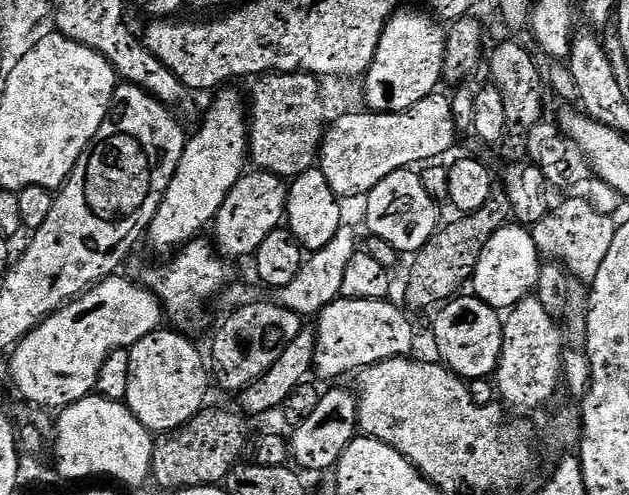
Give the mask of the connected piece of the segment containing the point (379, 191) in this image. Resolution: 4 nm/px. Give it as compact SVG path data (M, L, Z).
M415 170L389 174L366 195L365 203L368 228L366 231L377 238L385 238L385 242L389 242L389 246L396 248L401 254L420 252L441 227L440 205L427 193L422 175Z

